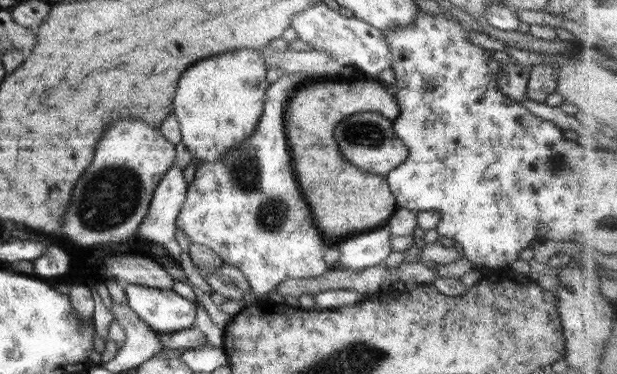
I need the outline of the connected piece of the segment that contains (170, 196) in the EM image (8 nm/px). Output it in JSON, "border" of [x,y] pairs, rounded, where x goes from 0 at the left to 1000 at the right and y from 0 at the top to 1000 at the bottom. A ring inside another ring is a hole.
{"border":[[[277,444],[274,460],[261,476],[261,487],[254,492],[243,535],[240,570],[235,575],[229,604],[224,604],[224,618],[217,642],[235,644],[253,650],[261,655],[266,668],[272,676],[276,690],[284,698],[292,695],[293,684],[293,655],[284,636],[287,610],[285,588],[287,575],[293,567],[295,551],[298,548],[301,519],[305,511],[303,487],[300,487],[300,471],[290,444]]]}

